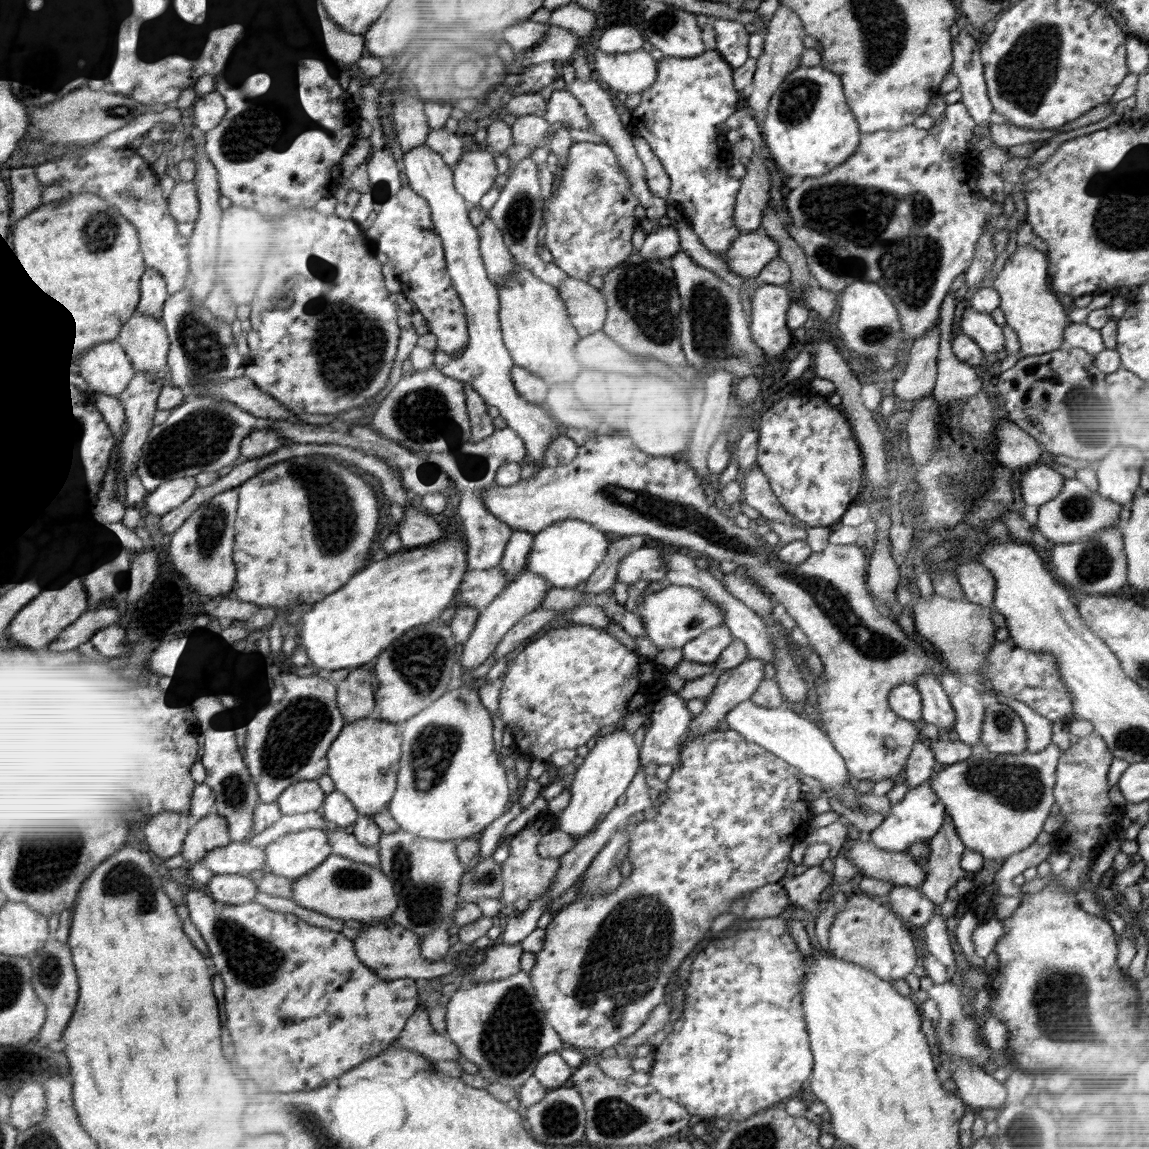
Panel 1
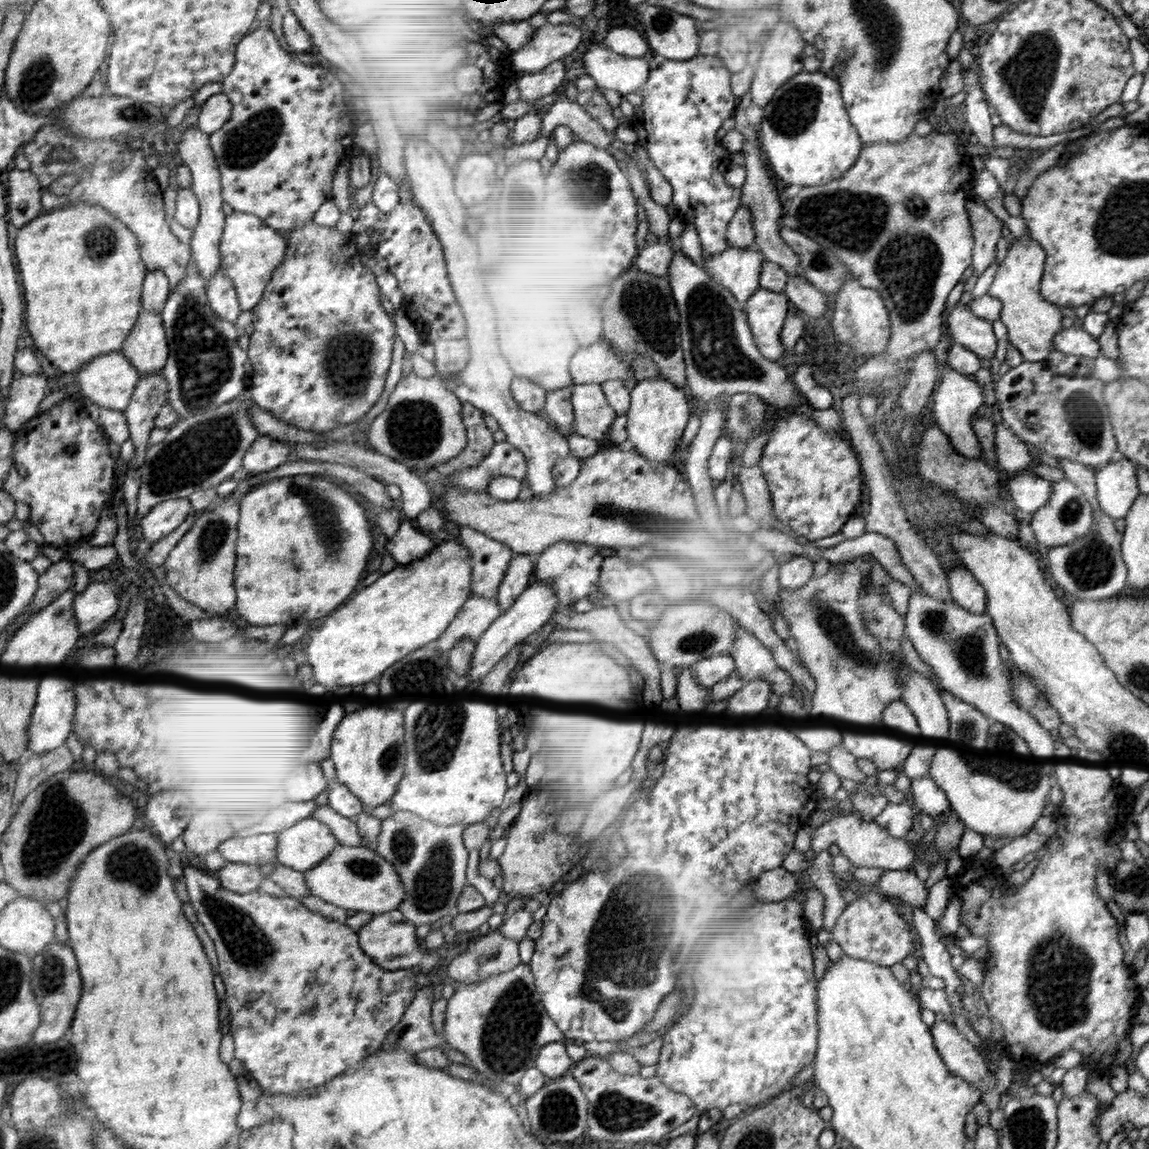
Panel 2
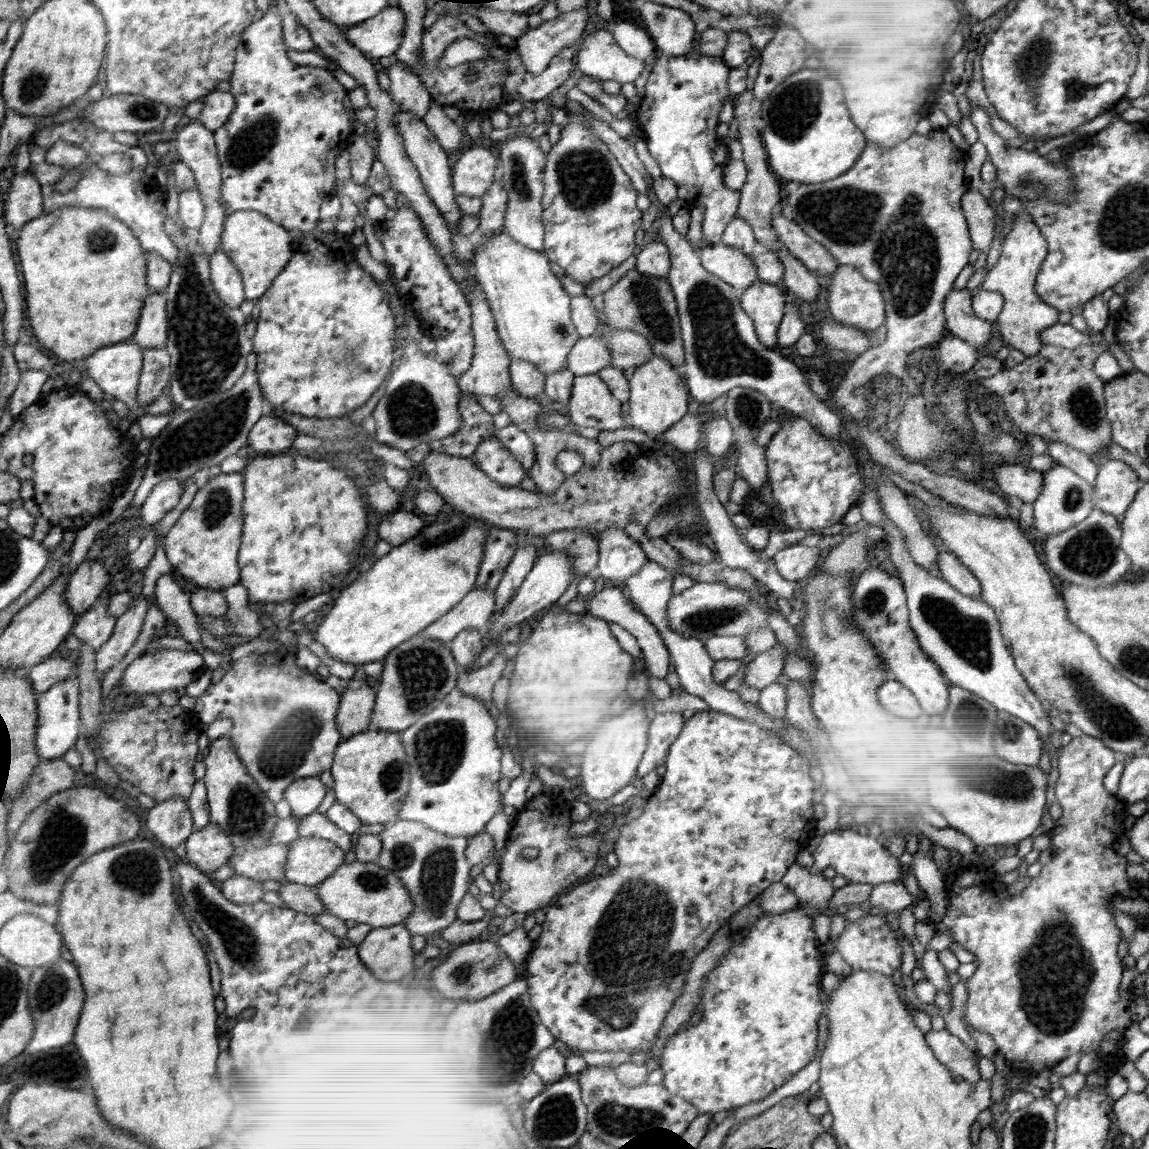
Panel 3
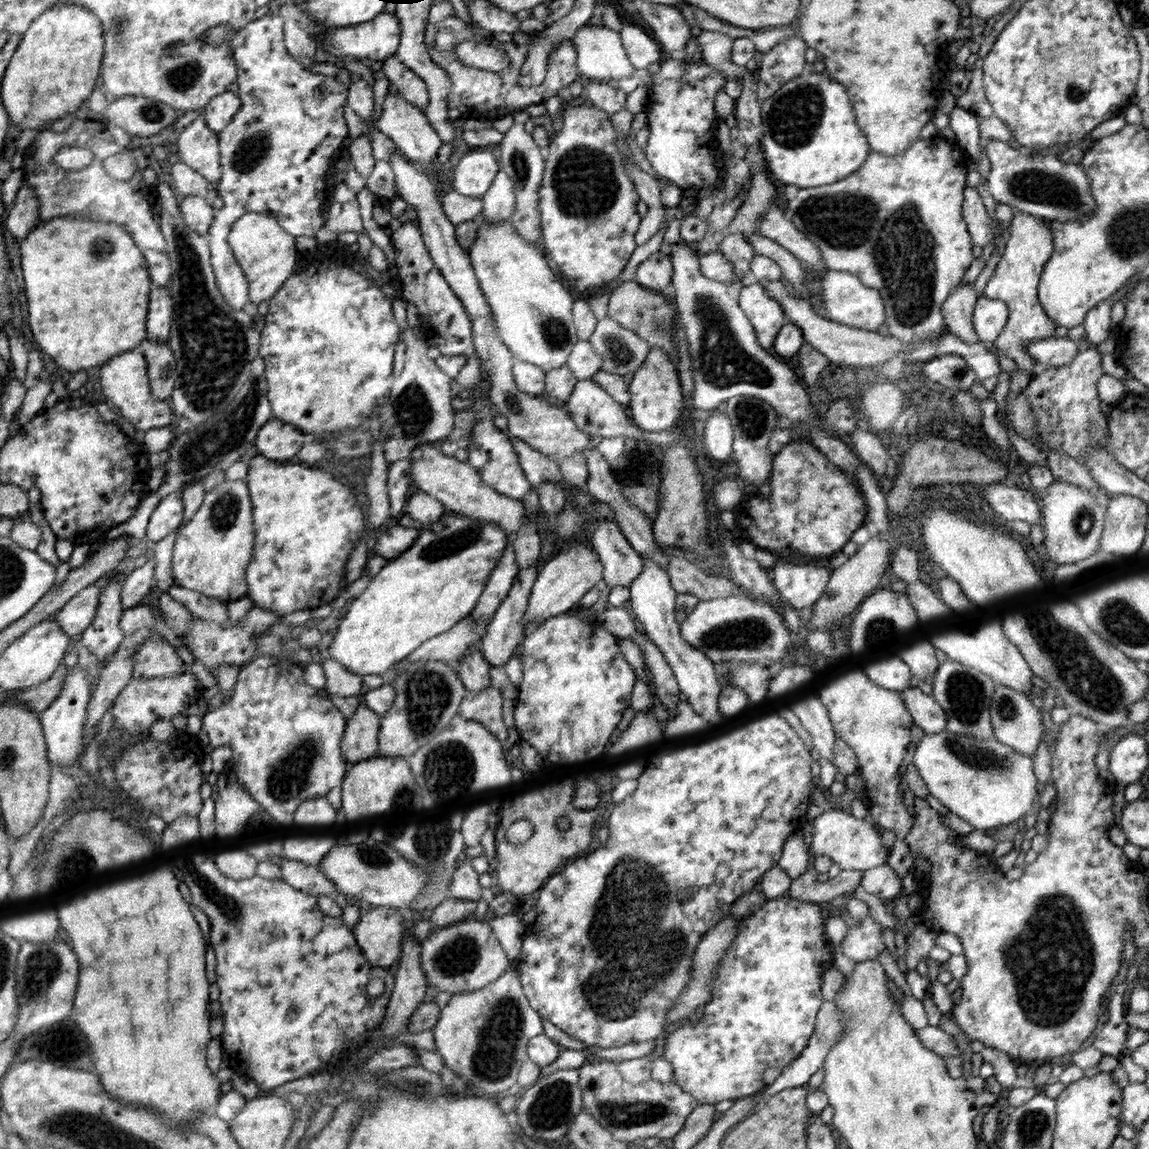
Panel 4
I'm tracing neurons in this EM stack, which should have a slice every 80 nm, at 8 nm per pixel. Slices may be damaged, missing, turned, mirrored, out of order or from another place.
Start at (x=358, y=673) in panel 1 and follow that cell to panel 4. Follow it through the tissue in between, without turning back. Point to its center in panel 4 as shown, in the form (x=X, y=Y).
(x=361, y=740)

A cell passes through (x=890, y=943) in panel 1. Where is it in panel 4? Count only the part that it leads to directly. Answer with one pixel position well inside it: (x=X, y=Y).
(x=865, y=940)

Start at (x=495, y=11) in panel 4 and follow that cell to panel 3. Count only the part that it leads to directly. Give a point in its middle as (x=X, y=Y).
(x=515, y=25)

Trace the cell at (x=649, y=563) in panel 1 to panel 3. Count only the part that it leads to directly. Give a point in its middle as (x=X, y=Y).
(x=621, y=556)

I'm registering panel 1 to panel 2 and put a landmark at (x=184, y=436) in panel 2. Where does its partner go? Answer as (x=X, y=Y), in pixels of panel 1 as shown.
(x=186, y=420)

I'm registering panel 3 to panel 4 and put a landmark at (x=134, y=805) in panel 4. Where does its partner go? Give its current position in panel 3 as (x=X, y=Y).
(x=127, y=782)

